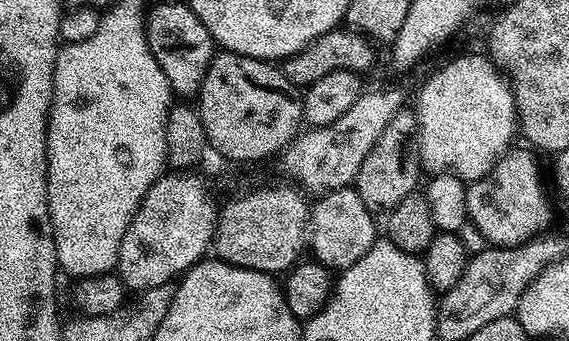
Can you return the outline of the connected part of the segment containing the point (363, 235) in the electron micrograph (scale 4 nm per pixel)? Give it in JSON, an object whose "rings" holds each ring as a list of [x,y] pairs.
{"rings":[[[355,188],[331,190],[329,194],[317,197],[310,210],[310,250],[313,250],[315,261],[322,263],[329,271],[343,272],[347,266],[352,266],[378,241],[376,222],[373,211],[362,204],[362,196],[358,196]]]}

